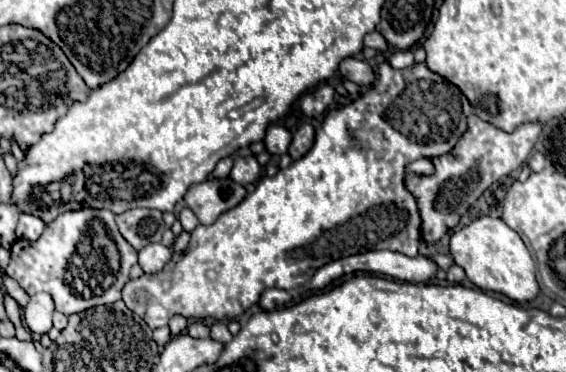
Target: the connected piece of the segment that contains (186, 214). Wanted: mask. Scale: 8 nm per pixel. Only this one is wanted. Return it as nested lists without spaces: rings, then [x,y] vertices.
[[[184,207],[184,209],[180,211],[178,221],[182,223],[184,231],[192,231],[192,229],[196,229],[196,227],[198,227],[198,223],[200,223],[200,221],[196,219],[196,215],[192,213],[192,209],[190,209],[190,207]]]

